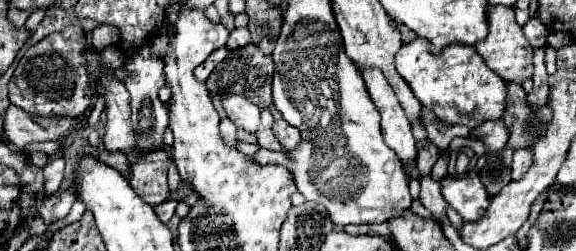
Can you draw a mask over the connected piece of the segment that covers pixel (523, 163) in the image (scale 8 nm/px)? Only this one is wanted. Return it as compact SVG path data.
M524 148L514 152L514 162L512 162L512 180L520 180L522 174L530 168L532 164L532 156L530 152L526 152Z

